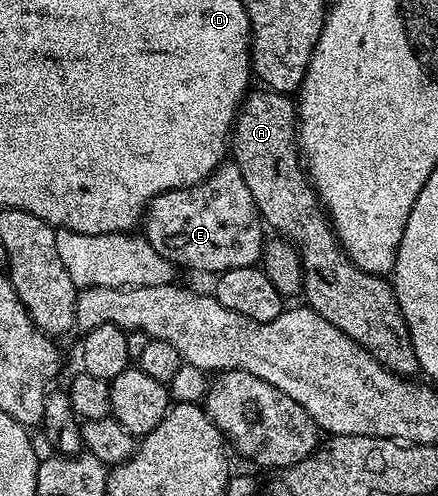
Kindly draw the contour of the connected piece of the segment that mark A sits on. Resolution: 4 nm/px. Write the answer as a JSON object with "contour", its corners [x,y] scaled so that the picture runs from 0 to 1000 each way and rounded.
{"contour":[[[619,181],[568,183],[548,222],[539,230],[539,246],[530,252],[525,276],[525,315],[553,343],[553,359],[562,359],[562,375],[571,375],[571,391],[580,391],[580,407],[594,425],[594,442],[614,462],[621,460],[655,490],[676,502],[685,516],[689,550],[689,597],[696,597],[701,619],[712,621],[728,637],[744,641],[781,673],[808,681],[808,690],[826,696],[842,714],[877,742],[888,742],[900,756],[941,762],[959,750],[959,732],[945,714],[945,698],[936,690],[936,665],[927,657],[927,641],[918,641],[918,625],[904,607],[904,587],[877,556],[856,556],[817,536],[790,514],[758,462],[758,448],[731,397],[703,361],[701,345],[678,290],[680,274],[680,210],[674,200],[651,188]]]}

